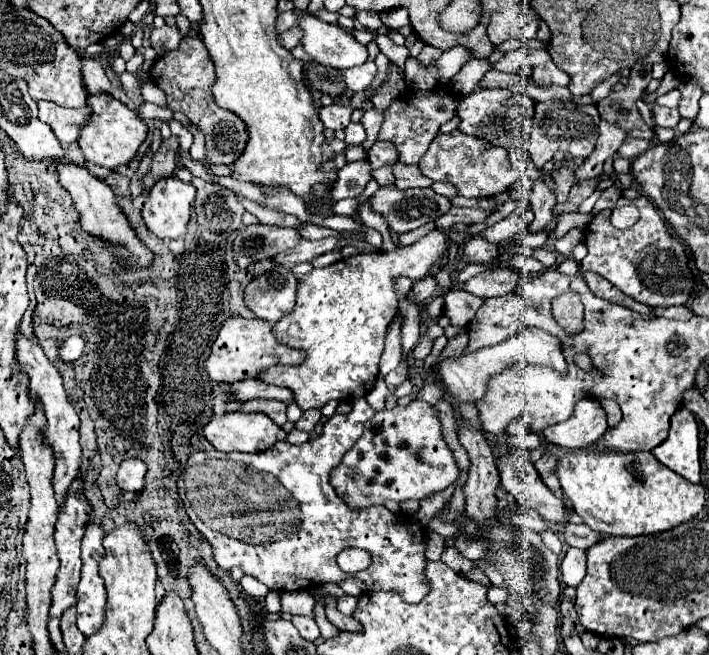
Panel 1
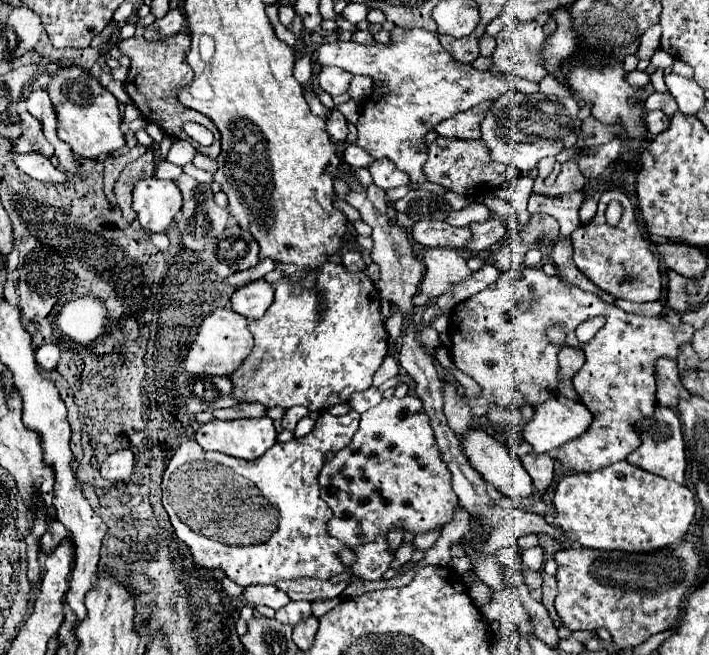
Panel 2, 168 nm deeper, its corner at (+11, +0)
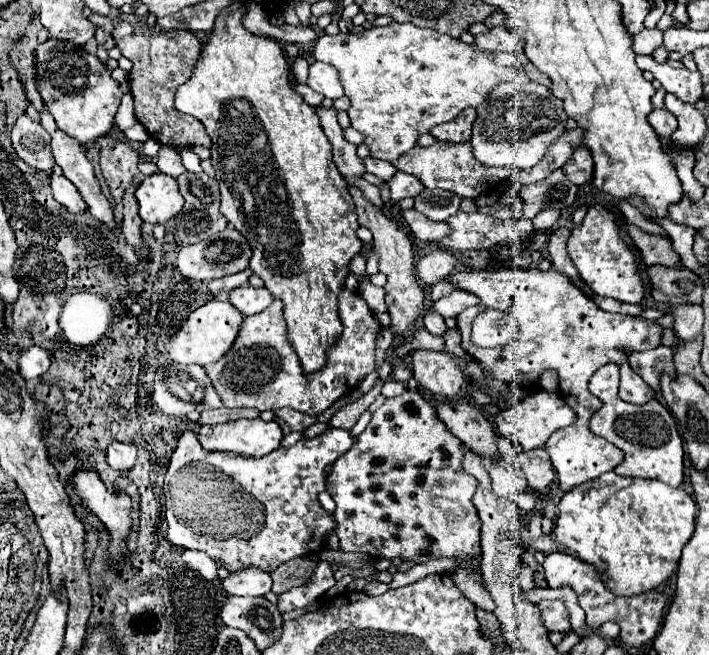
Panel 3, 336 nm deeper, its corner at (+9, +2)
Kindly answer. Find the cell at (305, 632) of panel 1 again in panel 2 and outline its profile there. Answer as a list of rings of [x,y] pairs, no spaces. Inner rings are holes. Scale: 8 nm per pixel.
[[[290,601],[276,611],[276,619],[288,625],[296,625],[310,615],[310,601]]]

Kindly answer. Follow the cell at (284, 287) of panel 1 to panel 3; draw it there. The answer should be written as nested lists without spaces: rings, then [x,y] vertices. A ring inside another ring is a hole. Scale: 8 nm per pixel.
[[[242,285],[242,287],[236,287],[232,293],[230,293],[230,303],[244,315],[256,315],[260,311],[264,311],[270,303],[274,301],[274,295],[262,287],[262,289],[256,289],[252,285]]]

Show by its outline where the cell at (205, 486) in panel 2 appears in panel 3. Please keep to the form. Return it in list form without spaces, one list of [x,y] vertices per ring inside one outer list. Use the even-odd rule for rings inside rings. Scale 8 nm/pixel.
[[[328,429],[314,439],[300,439],[292,447],[278,447],[262,459],[246,459],[230,453],[204,451],[196,433],[186,431],[178,439],[178,447],[172,453],[168,473],[164,477],[164,497],[166,497],[166,523],[170,543],[204,551],[214,561],[222,563],[228,573],[236,573],[248,567],[258,567],[272,573],[280,565],[306,557],[310,553],[320,553],[326,545],[326,537],[334,531],[336,519],[328,513],[320,501],[318,493],[326,487],[326,465],[338,455],[346,453],[354,445],[352,433],[348,429]]]

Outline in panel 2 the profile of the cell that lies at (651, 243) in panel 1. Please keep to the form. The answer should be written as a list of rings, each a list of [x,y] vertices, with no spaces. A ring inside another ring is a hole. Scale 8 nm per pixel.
[[[618,189],[604,191],[598,201],[596,217],[588,225],[580,225],[572,235],[572,247],[574,247],[574,263],[576,267],[602,291],[618,297],[628,299],[634,303],[646,303],[646,301],[658,301],[662,293],[660,283],[660,261],[652,253],[648,241],[642,237],[636,211],[630,201],[630,197]],[[610,201],[618,201],[622,205],[622,219],[618,225],[608,225],[604,213]]]

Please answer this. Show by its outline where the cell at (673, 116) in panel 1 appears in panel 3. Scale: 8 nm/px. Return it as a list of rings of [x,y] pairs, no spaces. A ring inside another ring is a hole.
[[[654,109],[648,115],[648,121],[654,127],[654,131],[660,135],[660,139],[668,139],[670,133],[674,133],[676,127],[678,127],[676,117],[670,111],[666,111],[666,109]]]

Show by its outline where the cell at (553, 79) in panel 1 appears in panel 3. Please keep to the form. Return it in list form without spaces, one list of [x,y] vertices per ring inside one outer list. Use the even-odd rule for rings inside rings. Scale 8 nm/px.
[[[506,25],[492,27],[486,35],[478,35],[476,45],[482,51],[490,51],[490,53],[500,53],[500,51],[512,53],[522,65],[528,65],[528,59],[524,55],[524,43]]]

